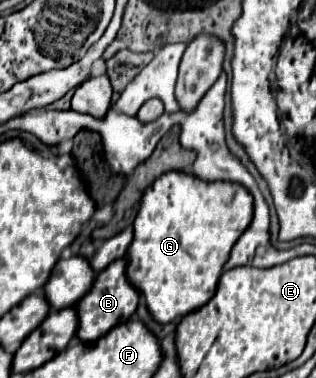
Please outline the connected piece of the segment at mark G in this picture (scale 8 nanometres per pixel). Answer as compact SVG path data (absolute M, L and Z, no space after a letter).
M168 171L148 187L134 221L134 241L128 251L128 279L138 287L158 323L170 323L180 315L188 315L214 297L230 251L252 223L252 217L254 197L240 183L204 181L186 171Z

